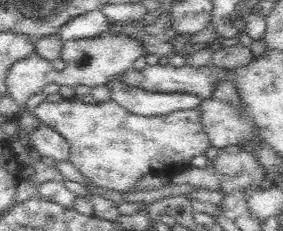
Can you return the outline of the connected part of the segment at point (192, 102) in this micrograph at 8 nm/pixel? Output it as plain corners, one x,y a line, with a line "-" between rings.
116,82
111,86
112,99
131,114
146,116
164,116
180,110
192,110
200,107
203,99
194,94
156,92
142,90
135,86

